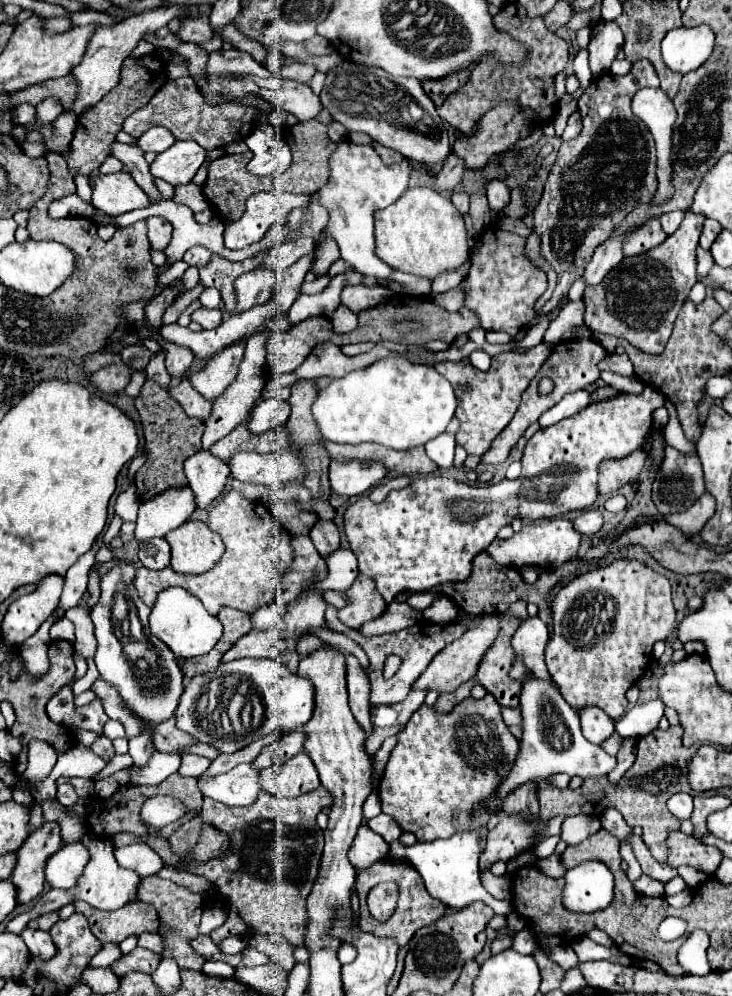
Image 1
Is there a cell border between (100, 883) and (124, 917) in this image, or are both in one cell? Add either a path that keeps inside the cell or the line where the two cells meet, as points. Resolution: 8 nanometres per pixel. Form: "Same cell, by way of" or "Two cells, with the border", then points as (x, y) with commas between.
Two cells, with the border (74, 902), (85, 901), (93, 906), (93, 908), (113, 911), (122, 908), (130, 899), (138, 899)

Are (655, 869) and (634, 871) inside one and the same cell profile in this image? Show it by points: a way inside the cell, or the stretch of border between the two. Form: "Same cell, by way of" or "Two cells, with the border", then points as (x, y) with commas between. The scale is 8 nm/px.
Two cells, with the border (627, 842), (630, 844), (635, 858), (639, 861), (644, 873)

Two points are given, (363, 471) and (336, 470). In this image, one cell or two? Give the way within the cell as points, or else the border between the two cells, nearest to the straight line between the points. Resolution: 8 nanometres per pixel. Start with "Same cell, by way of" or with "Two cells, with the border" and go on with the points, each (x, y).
Same cell, by way of (350, 472)

